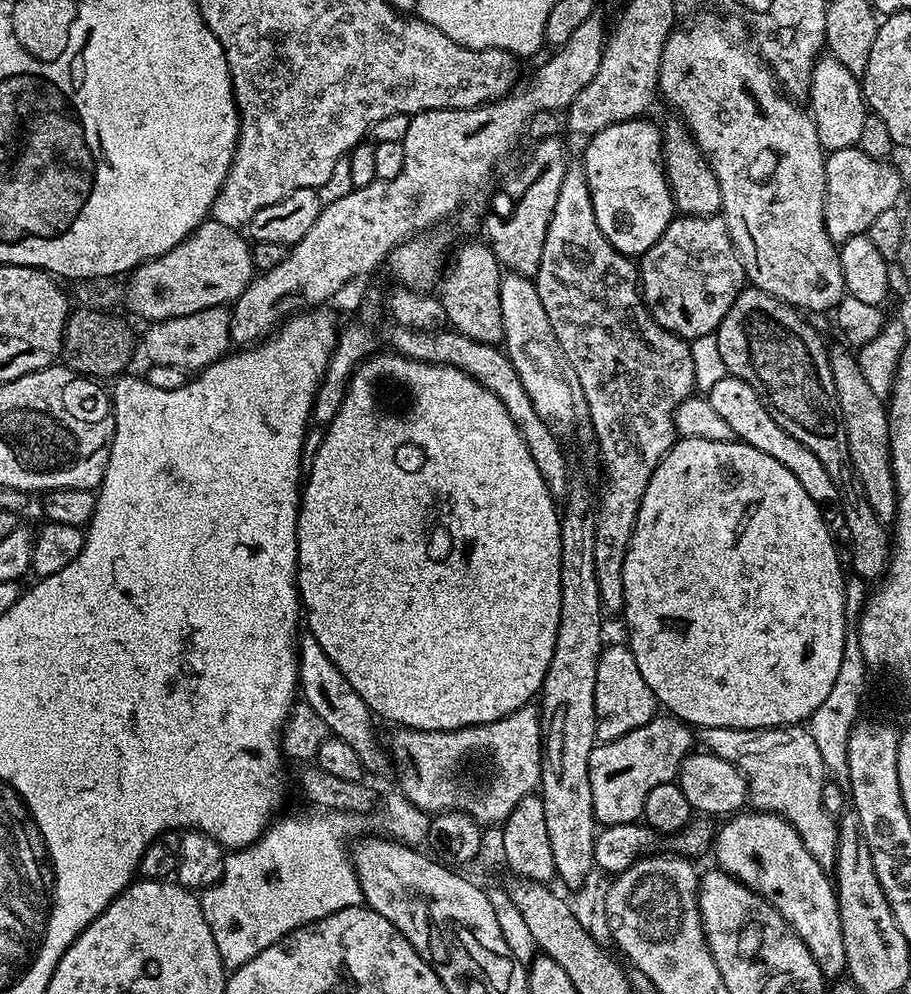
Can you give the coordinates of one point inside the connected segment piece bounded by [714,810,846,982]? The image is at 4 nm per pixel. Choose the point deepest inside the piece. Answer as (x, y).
(760, 849)

